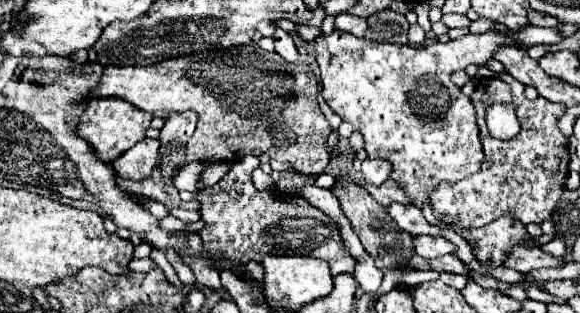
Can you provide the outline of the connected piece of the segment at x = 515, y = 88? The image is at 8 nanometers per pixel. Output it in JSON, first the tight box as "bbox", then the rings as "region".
{"bbox":[497,75,525,107],"region":[[[497,75],[499,79],[503,79],[509,87],[511,87],[511,93],[513,93],[513,107],[521,105],[525,101],[525,87],[517,81],[517,79],[511,79],[511,75]]]}

